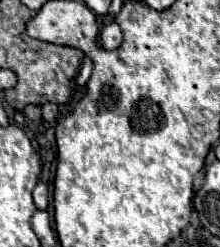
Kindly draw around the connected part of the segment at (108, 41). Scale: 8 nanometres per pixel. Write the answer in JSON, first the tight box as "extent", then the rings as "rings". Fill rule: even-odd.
{"extent":[100,21,122,49],"rings":[[[112,21],[108,25],[104,25],[104,29],[100,31],[100,41],[104,49],[116,49],[122,43],[122,31],[120,27]]]}

